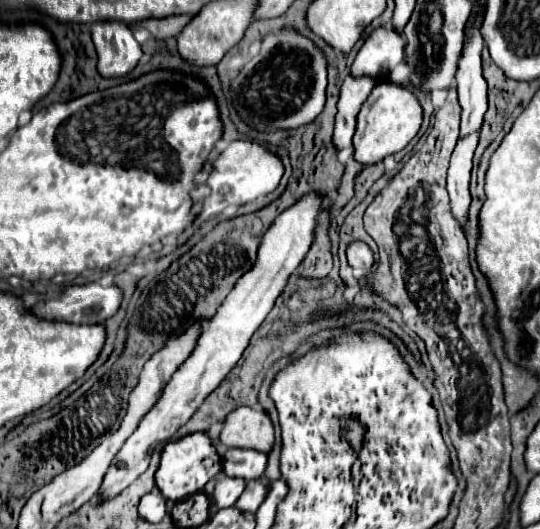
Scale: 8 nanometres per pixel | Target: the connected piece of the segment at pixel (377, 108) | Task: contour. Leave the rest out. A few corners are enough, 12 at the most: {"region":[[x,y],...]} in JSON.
{"region":[[380,80],[364,102],[354,160],[372,166],[422,124],[416,92]]}

